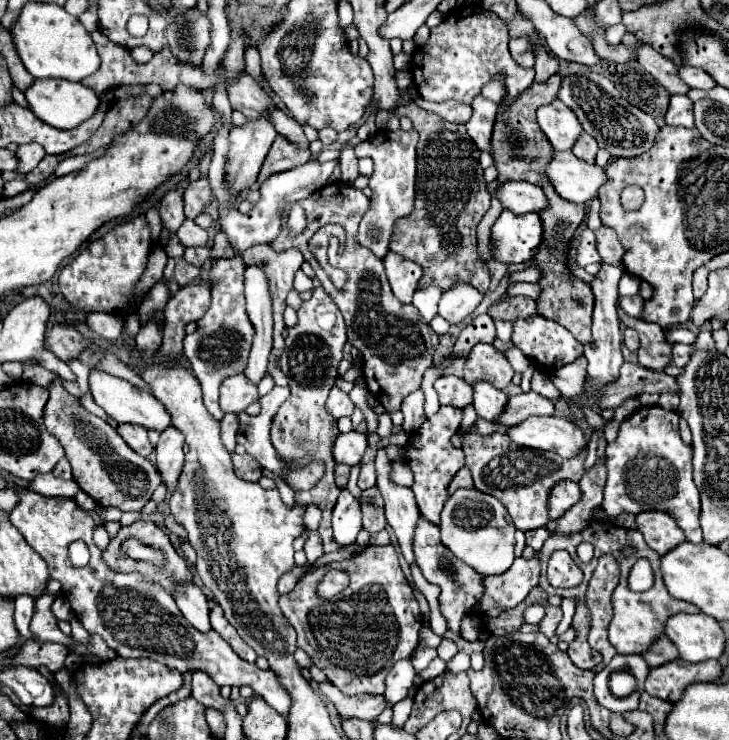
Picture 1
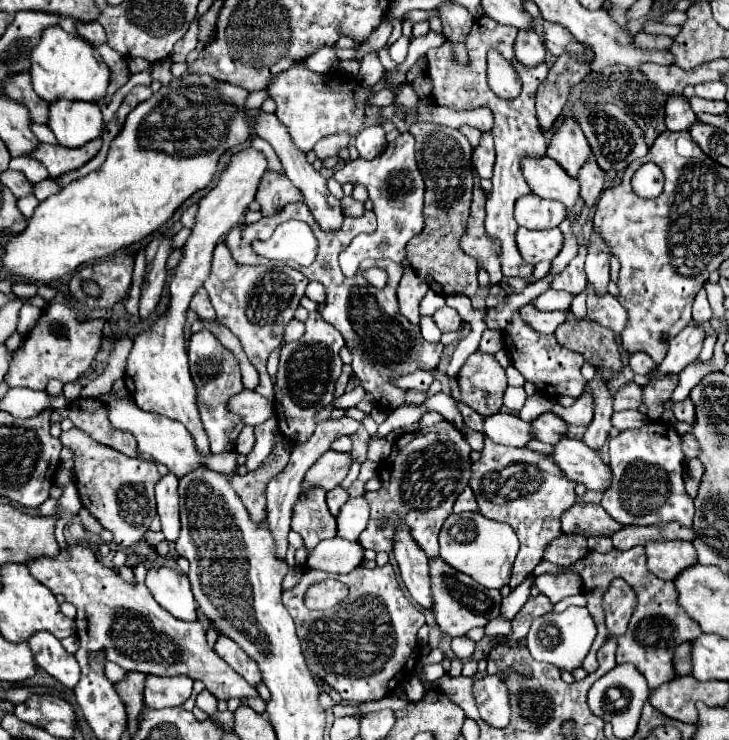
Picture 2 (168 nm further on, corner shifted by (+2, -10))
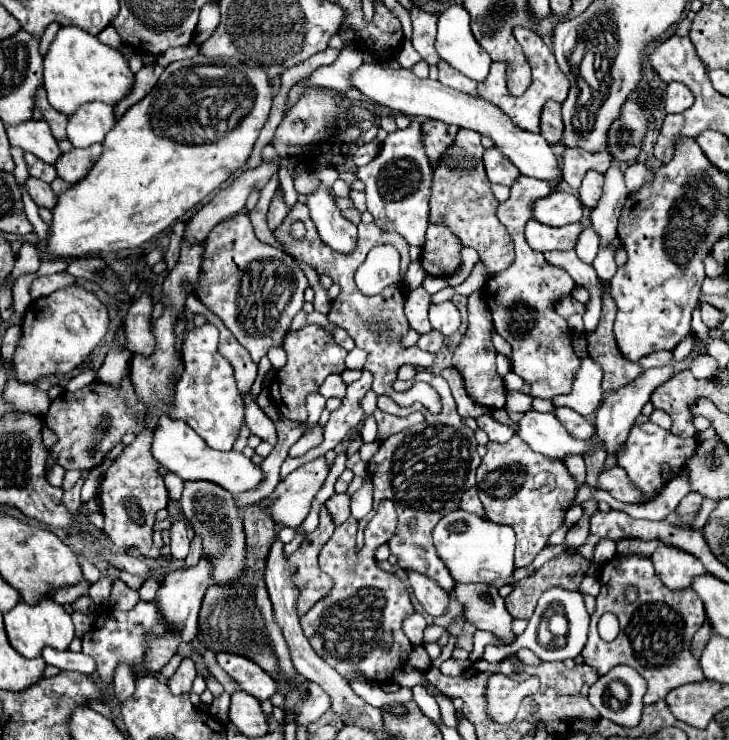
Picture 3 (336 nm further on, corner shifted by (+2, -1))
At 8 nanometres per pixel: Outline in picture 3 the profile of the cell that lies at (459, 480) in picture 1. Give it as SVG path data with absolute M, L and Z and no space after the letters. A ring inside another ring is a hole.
M473 487L473 489L467 489L467 491L463 493L459 507L465 509L465 511L469 511L469 513L483 515L483 505L481 505L481 501L479 501L479 497L477 497L477 489L475 489L475 487Z

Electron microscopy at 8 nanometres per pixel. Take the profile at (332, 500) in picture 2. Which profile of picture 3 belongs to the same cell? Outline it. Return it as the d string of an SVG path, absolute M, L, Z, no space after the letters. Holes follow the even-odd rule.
M335 493L327 503L325 507L329 509L333 521L339 525L343 523L351 513L349 513L349 495L347 493Z

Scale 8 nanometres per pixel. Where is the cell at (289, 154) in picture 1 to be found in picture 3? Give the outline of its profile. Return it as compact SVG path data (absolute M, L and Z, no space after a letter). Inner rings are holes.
M275 193L273 199L271 199L271 205L269 205L269 213L267 213L267 223L269 223L269 229L273 231L275 227L281 225L281 221L284 220L288 213L285 199L283 199L283 193Z

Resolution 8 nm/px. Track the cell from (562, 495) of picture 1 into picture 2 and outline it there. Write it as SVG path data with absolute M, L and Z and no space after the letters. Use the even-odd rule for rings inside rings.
M577 502L573 508L569 508L561 518L561 526L565 534L581 534L585 538L613 536L617 530L623 528L599 504L585 502Z

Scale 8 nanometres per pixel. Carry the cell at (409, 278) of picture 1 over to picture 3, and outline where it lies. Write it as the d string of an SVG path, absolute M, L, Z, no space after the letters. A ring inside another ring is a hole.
M423 285L409 289L409 293L405 297L405 317L407 317L409 325L415 331L419 331L421 335L431 331L431 323L427 319L429 305L431 305L431 295L425 291Z

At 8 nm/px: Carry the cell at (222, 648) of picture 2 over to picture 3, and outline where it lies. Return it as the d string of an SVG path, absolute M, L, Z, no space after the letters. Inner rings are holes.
M219 651L217 663L241 685L243 691L257 699L269 699L277 691L277 683L273 681L273 677L267 671L263 671L255 661L243 655Z

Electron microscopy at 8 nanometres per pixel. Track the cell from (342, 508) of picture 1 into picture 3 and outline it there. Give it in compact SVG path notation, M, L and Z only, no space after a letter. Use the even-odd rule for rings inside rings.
M365 483L359 491L351 495L351 515L355 519L363 519L371 511L371 503L373 503L373 485Z

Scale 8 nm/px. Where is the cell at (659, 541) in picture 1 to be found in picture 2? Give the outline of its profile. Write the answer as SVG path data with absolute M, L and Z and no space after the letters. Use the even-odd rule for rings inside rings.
M649 542L647 568L661 580L675 580L681 570L697 564L697 552L691 542Z

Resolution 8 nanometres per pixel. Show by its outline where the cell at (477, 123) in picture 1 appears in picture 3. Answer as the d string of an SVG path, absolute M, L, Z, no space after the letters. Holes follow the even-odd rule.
M497 145L485 149L483 163L485 163L485 171L487 171L487 177L491 183L501 183L501 185L509 187L519 177L517 167L501 153L501 149Z

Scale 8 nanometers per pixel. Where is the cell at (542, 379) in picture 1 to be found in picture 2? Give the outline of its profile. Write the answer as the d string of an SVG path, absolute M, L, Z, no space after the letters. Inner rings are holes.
M585 392L575 400L575 404L571 408L563 408L563 406L555 404L553 412L571 426L589 426L589 422L593 420L593 396L589 392Z

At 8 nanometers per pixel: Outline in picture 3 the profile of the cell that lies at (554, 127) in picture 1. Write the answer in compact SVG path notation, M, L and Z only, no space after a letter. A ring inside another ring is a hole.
M565 147L563 151L563 179L577 191L585 173L589 169L595 169L599 173L605 173L611 165L611 157L607 151L589 153L581 147Z

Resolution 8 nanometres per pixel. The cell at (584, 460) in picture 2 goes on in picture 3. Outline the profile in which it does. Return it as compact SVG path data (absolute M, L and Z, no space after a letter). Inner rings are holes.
M619 465L601 469L601 473L597 475L597 487L609 491L615 499L623 503L641 503L639 489L629 481L625 469L621 469Z

